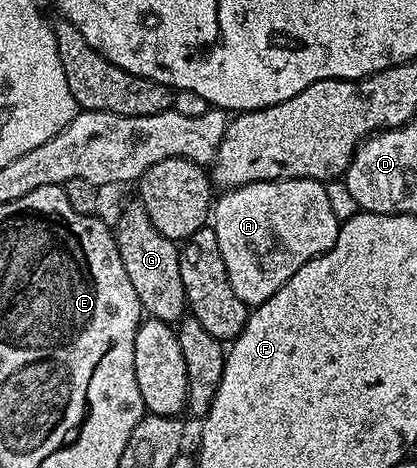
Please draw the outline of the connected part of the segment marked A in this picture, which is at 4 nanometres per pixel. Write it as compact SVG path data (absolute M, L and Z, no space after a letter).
M259 180L221 196L214 204L218 250L222 250L234 294L249 306L266 302L306 262L326 254L338 238L342 221L334 218L330 198L319 180Z

